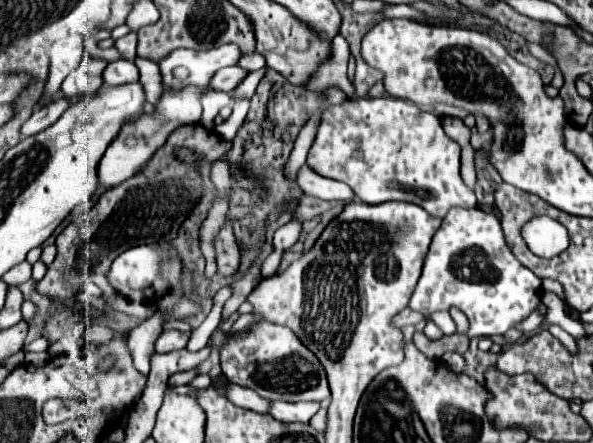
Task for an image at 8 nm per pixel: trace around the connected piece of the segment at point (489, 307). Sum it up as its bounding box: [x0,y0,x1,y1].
[410,207,542,337]

